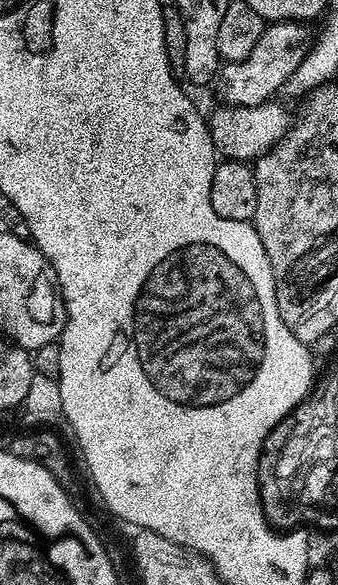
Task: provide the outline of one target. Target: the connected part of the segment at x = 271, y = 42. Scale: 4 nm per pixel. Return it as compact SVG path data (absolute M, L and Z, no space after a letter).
M275 21L267 24L256 47L252 47L252 55L248 55L248 59L227 61L219 68L216 74L217 100L224 105L240 107L256 107L271 100L275 96L274 92L285 86L286 80L306 57L308 42L312 37L312 33L306 28L300 21Z

